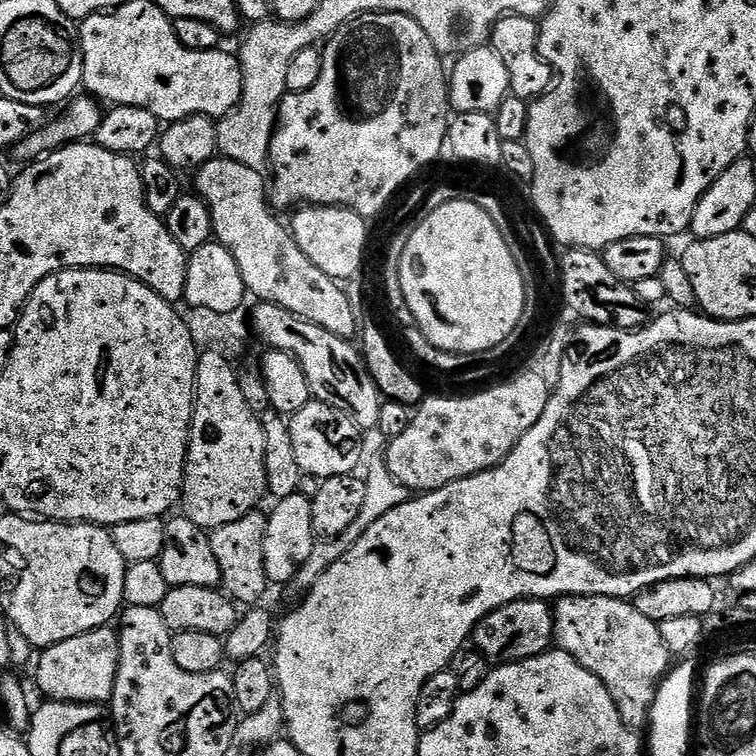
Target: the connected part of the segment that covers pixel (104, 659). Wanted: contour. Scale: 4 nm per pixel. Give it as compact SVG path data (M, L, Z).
M95 628L93 632L78 634L78 638L66 638L66 642L43 649L38 656L34 679L48 700L65 700L71 704L104 704L112 699L119 657L116 628Z

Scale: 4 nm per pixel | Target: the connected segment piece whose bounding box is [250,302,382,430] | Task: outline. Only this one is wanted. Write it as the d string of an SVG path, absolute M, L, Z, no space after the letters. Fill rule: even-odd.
M260 302L255 306L257 308L250 312L251 331L255 335L257 332L269 349L295 356L306 374L306 382L310 382L312 400L346 414L361 430L379 425L382 395L364 364L361 349L352 340L338 338L330 334L330 330L322 330L322 326L298 318L281 304Z

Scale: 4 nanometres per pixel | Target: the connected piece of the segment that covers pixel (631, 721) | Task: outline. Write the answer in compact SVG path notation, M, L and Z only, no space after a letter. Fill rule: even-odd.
M561 596L551 611L555 647L573 656L604 683L606 690L610 690L610 698L614 698L614 706L618 708L622 722L626 722L628 728L643 729L649 723L656 689L670 668L670 654L666 650L666 642L662 642L659 624L638 614L635 603L615 596Z

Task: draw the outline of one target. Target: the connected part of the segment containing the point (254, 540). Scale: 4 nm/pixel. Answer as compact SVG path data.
M260 510L247 512L238 522L226 522L226 526L210 532L214 559L218 562L223 591L237 605L256 606L261 603L270 581L262 562L262 538L266 536L267 515Z

